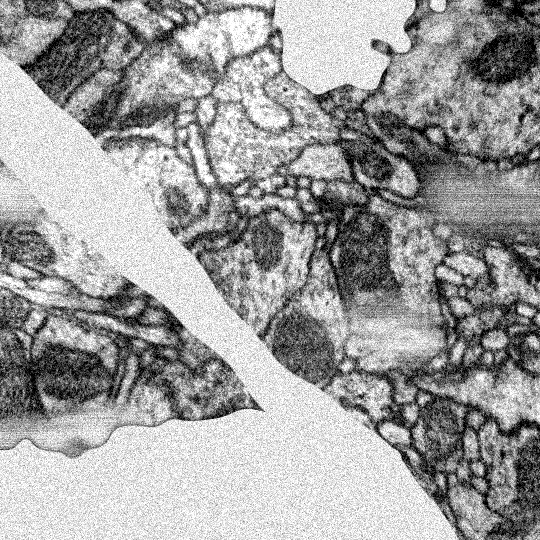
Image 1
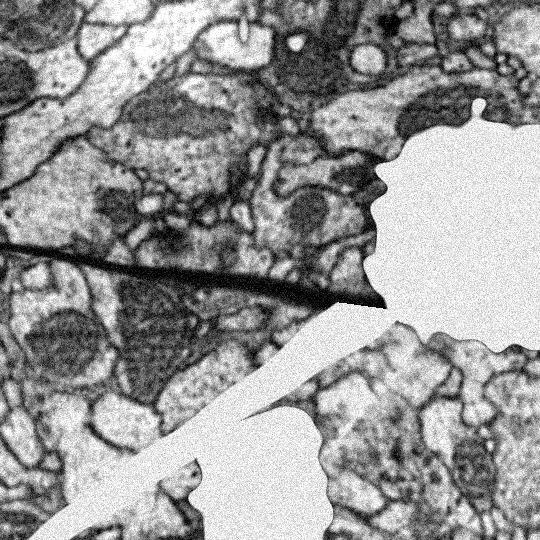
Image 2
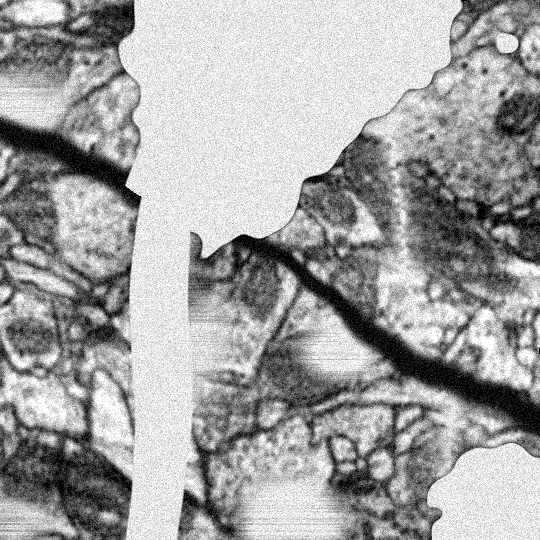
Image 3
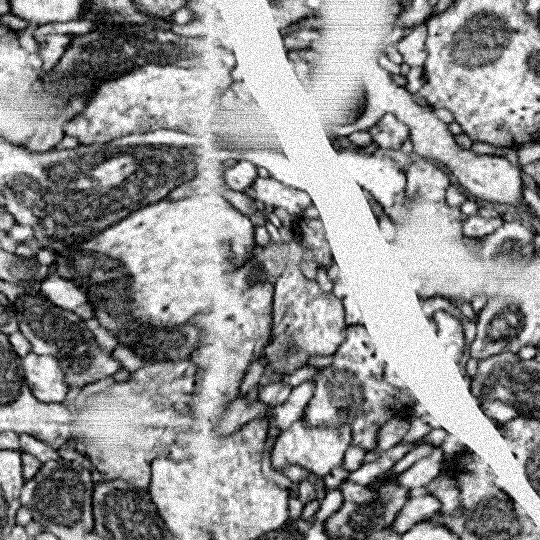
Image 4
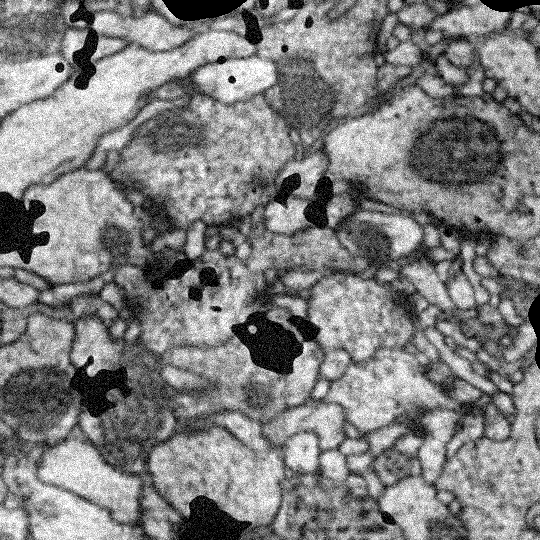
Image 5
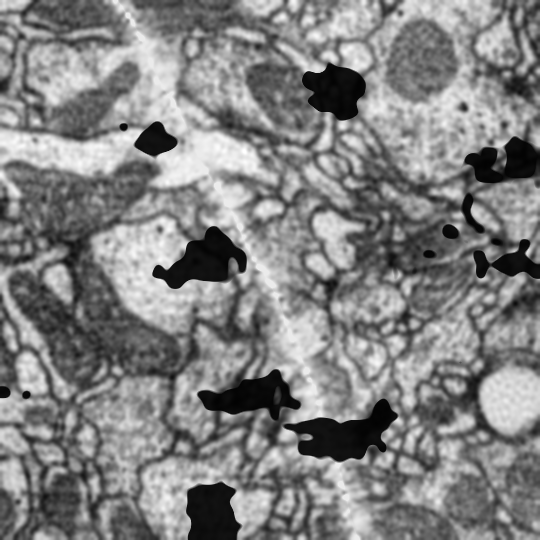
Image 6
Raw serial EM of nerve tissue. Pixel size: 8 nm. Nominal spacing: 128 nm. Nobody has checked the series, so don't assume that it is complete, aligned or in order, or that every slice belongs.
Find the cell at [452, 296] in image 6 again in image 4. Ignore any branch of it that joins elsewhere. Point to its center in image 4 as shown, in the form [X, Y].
[505, 253]

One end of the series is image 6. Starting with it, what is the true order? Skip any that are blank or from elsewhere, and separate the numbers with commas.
6, 4, 3, 1, 5, 2

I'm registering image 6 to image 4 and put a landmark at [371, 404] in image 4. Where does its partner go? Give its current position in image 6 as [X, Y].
[348, 398]

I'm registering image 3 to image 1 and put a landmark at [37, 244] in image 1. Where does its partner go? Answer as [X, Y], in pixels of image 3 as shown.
[35, 200]

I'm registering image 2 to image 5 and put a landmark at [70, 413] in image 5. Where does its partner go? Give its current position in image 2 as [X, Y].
[97, 359]

